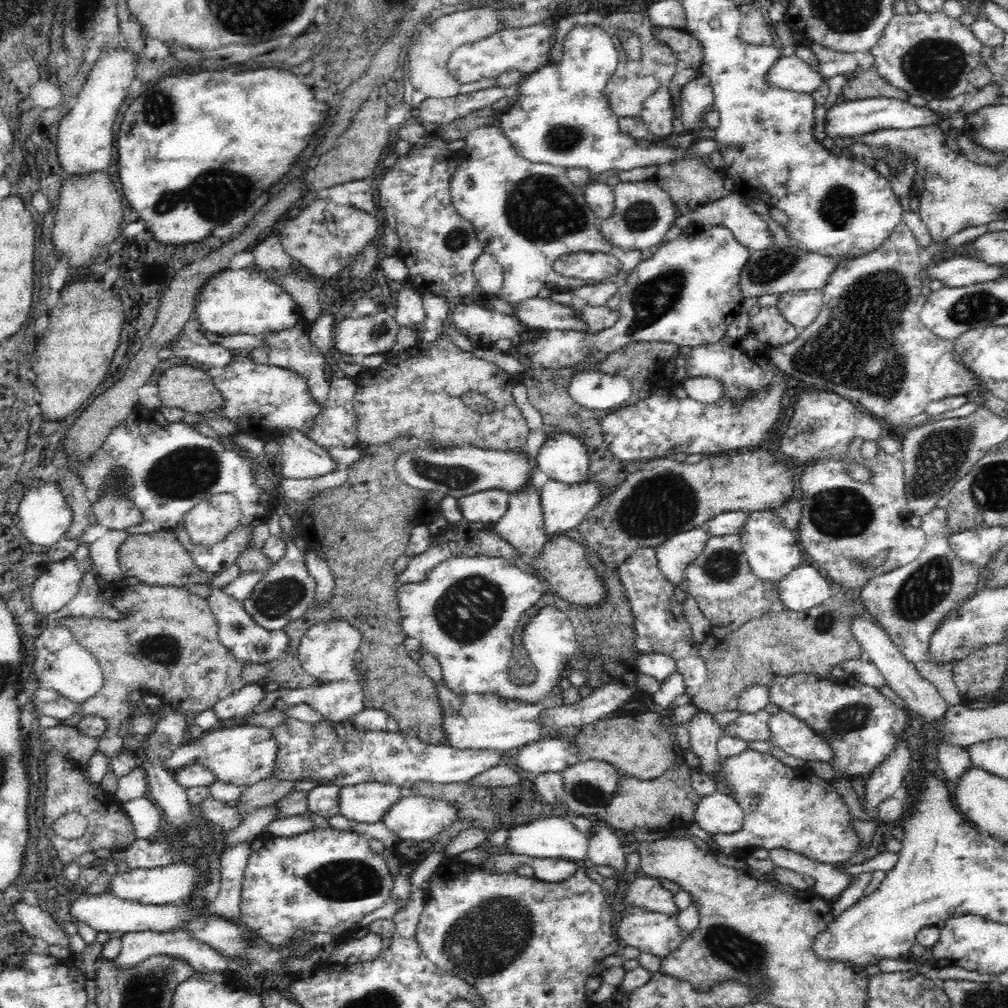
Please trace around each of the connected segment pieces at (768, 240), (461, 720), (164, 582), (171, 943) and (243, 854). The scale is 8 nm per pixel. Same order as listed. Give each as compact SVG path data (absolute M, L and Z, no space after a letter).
M733 191L728 196L686 211L682 220L698 220L709 225L724 223L736 240L752 251L764 250L776 243L768 222L746 204L744 197Z
M420 649L422 654L419 659L421 670L424 675L438 684L438 698L442 701L442 707L444 707L444 730L448 733L448 745L457 749L494 749L498 751L504 751L513 753L517 749L526 746L527 744L538 742L545 738L556 739L572 739L582 730L581 726L563 726L563 727L544 727L544 723L540 721L540 718L544 716L546 710L556 708L556 706L564 706L564 690L560 684L554 685L547 693L543 694L541 699L536 702L530 703L524 701L524 699L514 699L502 697L502 695L495 695L494 693L460 693L460 691L452 691L450 687L444 683L444 676L440 663L428 650Z
M164 529L152 531L150 534L131 534L120 546L118 560L124 576L137 578L138 581L152 586L176 586L182 588L188 582L192 582L192 584L210 584L216 578L216 573L204 571L204 569L196 565L190 551L179 542L176 534Z
M183 930L178 932L166 932L166 934L156 934L155 932L125 932L122 934L122 951L120 955L115 958L115 962L118 965L124 965L124 967L134 966L142 960L146 960L148 956L154 956L156 954L166 954L173 958L180 958L190 963L190 966L194 967L197 972L200 973L220 973L224 970L231 970L234 976L237 975L243 966L240 966L237 962L226 960L226 958L220 956L216 950L194 941Z
M254 839L243 840L227 846L219 856L221 861L221 886L217 898L204 905L203 914L218 914L227 920L241 918L242 886L245 878L250 848Z

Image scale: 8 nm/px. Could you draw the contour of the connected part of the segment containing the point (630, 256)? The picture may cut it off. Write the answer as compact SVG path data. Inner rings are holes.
M483 126L474 129L466 138L465 146L458 152L460 166L454 172L450 182L450 195L460 215L472 222L482 243L483 252L492 254L503 268L503 285L498 297L507 302L536 296L542 288L551 292L570 292L576 277L564 276L564 282L558 282L559 273L554 270L558 258L574 253L604 253L616 257L621 262L621 269L614 278L621 286L632 274L636 265L642 260L640 250L623 250L604 239L601 232L601 221L585 201L584 186L576 186L564 167L532 162L522 158L512 143L506 138L503 128Z

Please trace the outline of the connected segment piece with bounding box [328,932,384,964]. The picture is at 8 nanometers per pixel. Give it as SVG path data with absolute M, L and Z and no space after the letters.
M369 932L359 940L350 938L342 945L334 948L328 962L338 964L344 963L350 956L355 956L360 961L371 961L382 954L384 948L383 939L379 934Z

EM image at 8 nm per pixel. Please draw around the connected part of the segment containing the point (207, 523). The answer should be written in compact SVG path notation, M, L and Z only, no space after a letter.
M218 493L194 506L184 525L195 544L212 546L236 530L239 519L237 498L228 493Z

